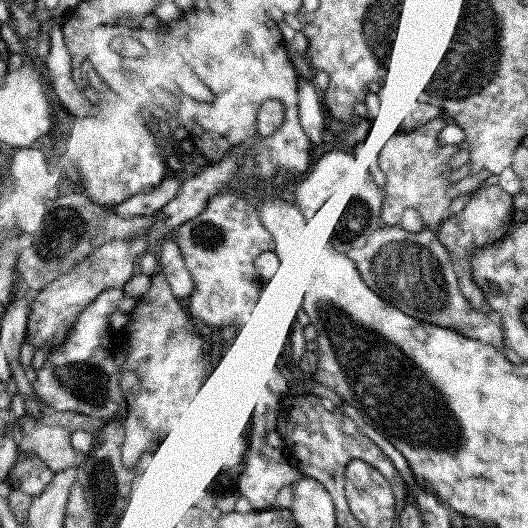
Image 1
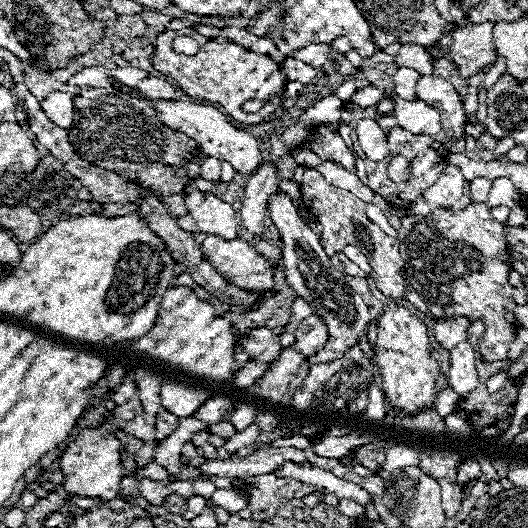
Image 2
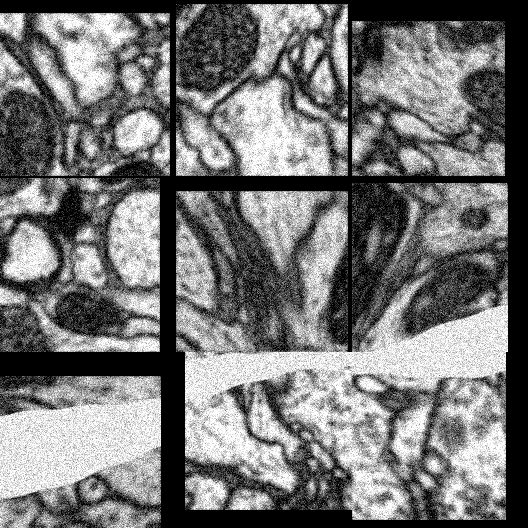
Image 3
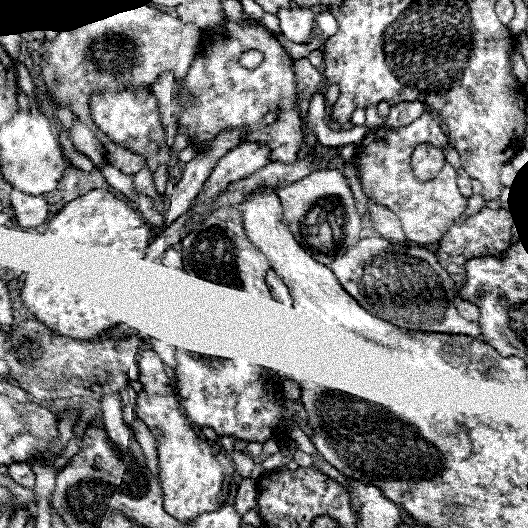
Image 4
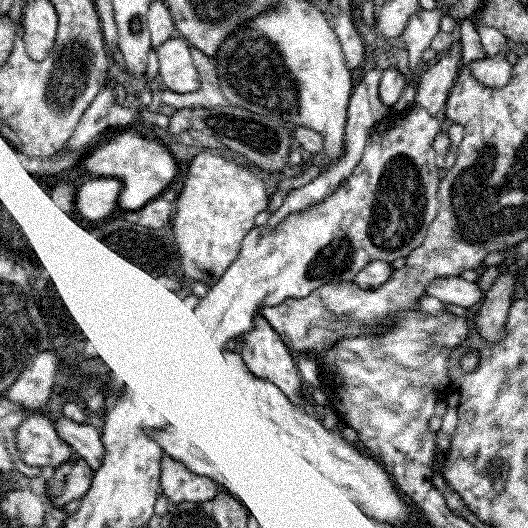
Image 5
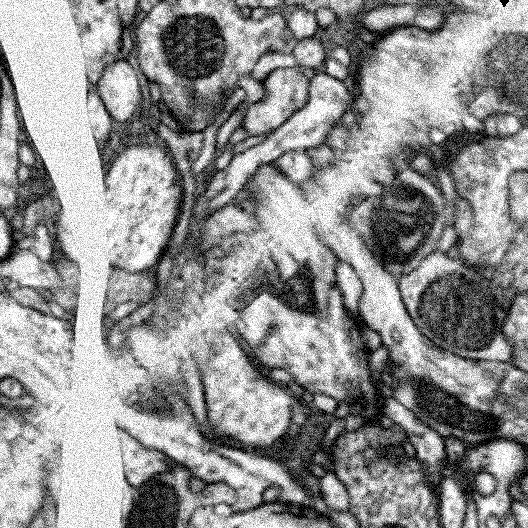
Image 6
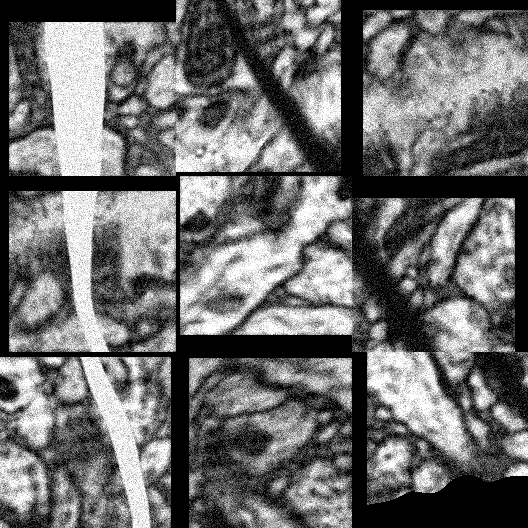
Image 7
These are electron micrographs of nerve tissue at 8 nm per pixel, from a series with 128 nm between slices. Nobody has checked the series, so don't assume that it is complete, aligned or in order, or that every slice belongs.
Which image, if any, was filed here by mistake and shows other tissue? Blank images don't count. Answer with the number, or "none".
2

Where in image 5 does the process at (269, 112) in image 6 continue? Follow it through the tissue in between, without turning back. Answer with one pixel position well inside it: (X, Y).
(392, 85)

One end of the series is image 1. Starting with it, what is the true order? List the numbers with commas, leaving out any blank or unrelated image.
1, 4, 6, 3, 5, 7

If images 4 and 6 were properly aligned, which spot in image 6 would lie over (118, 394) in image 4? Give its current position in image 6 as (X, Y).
(149, 313)

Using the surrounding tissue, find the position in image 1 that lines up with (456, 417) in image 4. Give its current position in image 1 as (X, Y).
(483, 395)

